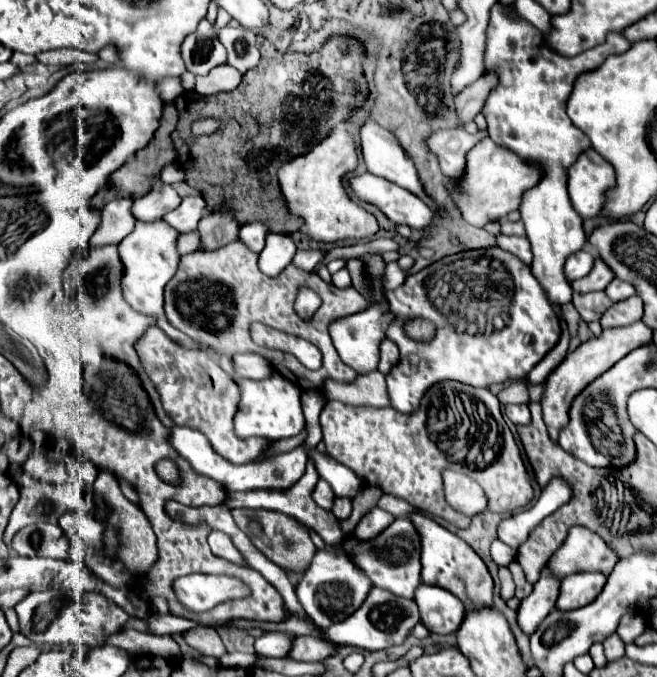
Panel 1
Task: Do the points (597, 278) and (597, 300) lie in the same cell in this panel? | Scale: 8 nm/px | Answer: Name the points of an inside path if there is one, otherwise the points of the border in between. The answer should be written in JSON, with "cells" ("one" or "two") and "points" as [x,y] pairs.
{"cells":"two","points":[[573,292],[589,293],[592,291],[605,290]]}

